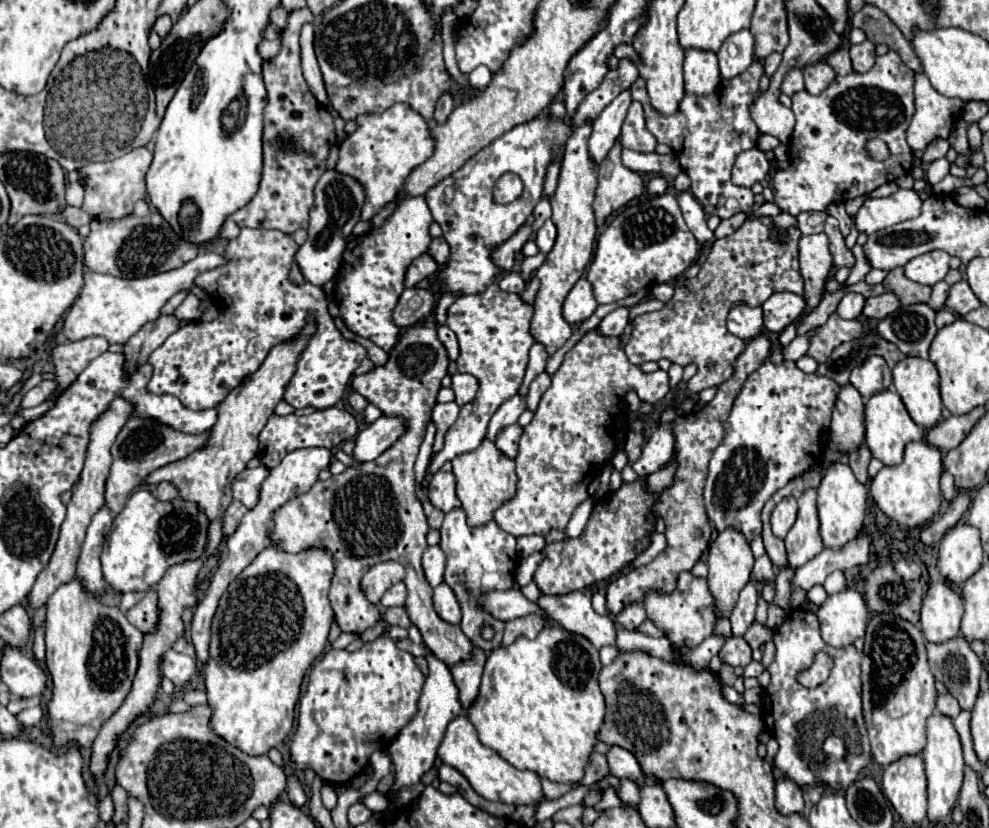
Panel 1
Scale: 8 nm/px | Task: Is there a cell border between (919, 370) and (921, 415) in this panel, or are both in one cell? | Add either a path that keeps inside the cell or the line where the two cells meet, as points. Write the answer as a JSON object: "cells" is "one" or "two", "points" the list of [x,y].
{"cells":"one","points":[[923,404],[922,415]]}

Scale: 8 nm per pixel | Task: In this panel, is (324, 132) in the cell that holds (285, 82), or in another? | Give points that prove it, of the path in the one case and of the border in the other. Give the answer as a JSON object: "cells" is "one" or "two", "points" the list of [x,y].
{"cells":"one","points":[[303,107]]}

